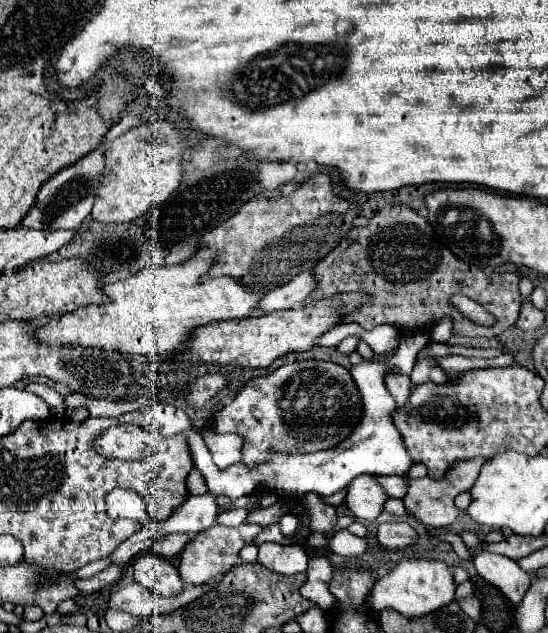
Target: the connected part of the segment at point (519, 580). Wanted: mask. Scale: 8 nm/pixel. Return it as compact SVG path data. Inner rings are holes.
M481 551L479 555L473 557L473 563L475 563L477 573L487 583L497 587L509 599L509 603L513 607L521 603L525 591L529 589L531 575L521 571L521 567L517 567L515 561L511 561L509 557L503 557L503 555Z

